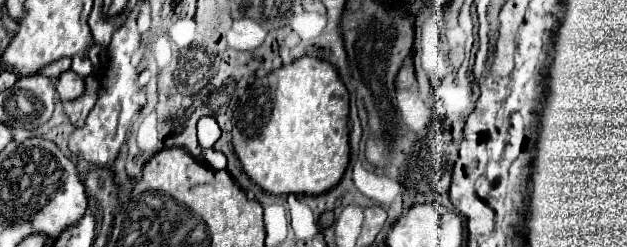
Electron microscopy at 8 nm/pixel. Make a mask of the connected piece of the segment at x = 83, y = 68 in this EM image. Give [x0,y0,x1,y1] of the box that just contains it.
[72,56,92,78]

